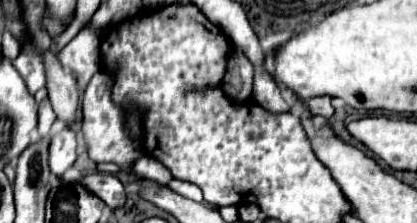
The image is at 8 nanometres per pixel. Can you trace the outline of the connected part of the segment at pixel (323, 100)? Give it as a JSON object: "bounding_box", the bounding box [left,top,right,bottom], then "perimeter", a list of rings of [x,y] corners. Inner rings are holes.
{"bounding_box":[304,97,334,119],"perimeter":[[[314,97],[314,99],[308,99],[304,101],[304,105],[310,109],[310,113],[314,117],[324,117],[324,119],[330,119],[332,113],[334,113],[334,107],[330,103],[330,97]]]}

